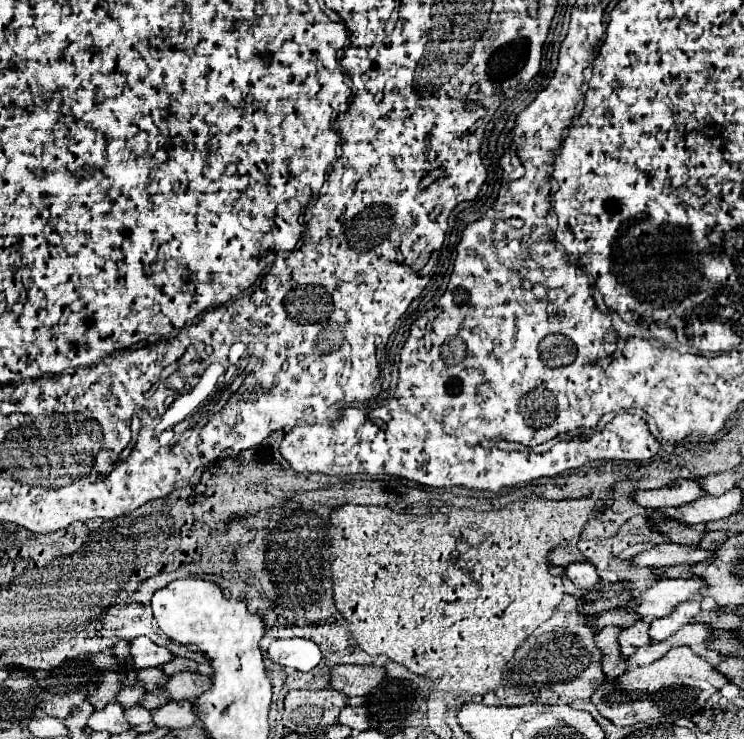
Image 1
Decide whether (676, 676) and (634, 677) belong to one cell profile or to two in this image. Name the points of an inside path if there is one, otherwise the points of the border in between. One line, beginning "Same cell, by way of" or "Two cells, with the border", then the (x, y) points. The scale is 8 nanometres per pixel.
Same cell, by way of (654, 681)

